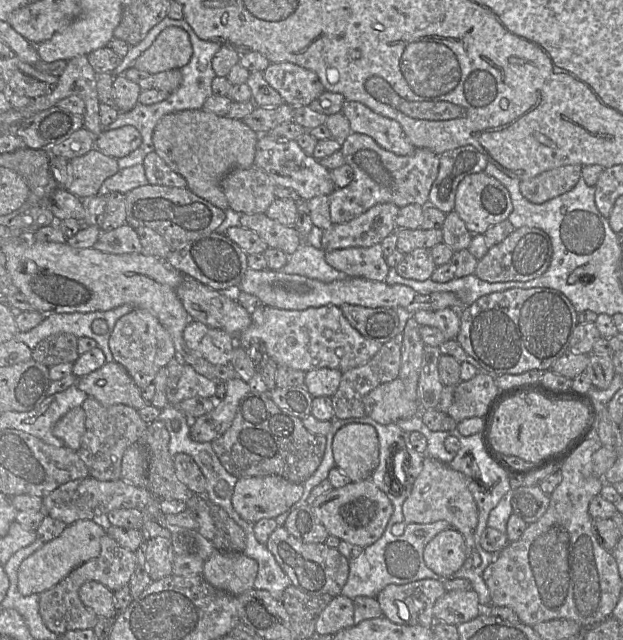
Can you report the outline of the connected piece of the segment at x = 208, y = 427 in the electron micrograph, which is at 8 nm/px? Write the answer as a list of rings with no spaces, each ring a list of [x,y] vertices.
[[[234,378],[225,382],[226,394],[216,401],[214,409],[198,418],[190,427],[190,437],[197,442],[212,442],[232,425],[237,407],[250,392],[248,382]]]

